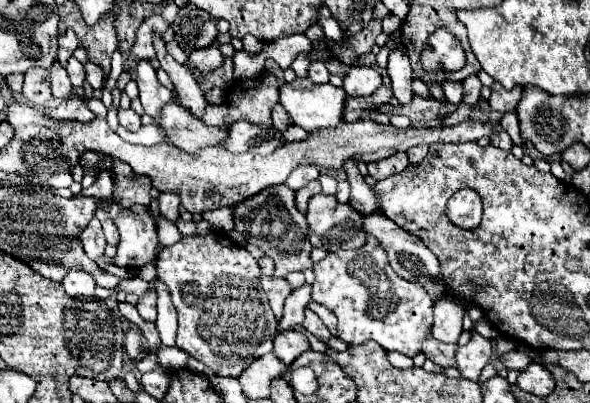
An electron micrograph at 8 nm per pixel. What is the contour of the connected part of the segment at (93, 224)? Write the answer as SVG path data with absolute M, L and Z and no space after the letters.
M92 218L88 222L88 226L80 232L80 240L84 246L84 252L88 254L90 260L98 260L104 254L104 246L106 246L106 238L102 232L102 224L98 218Z

